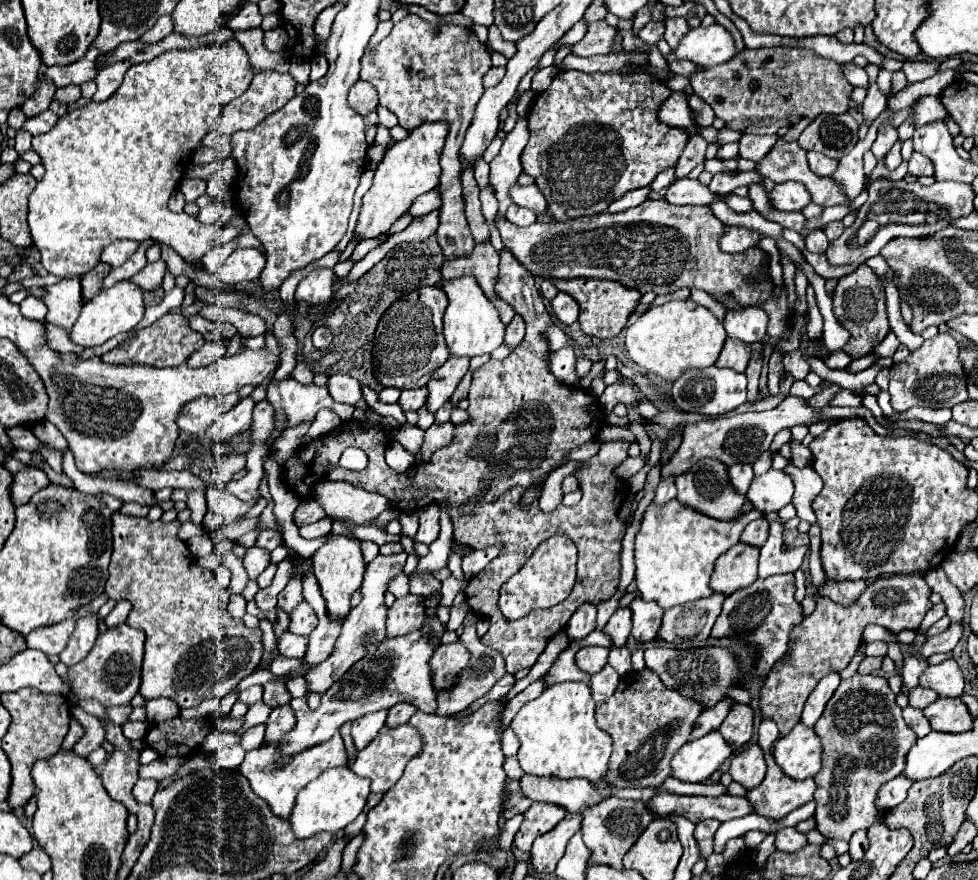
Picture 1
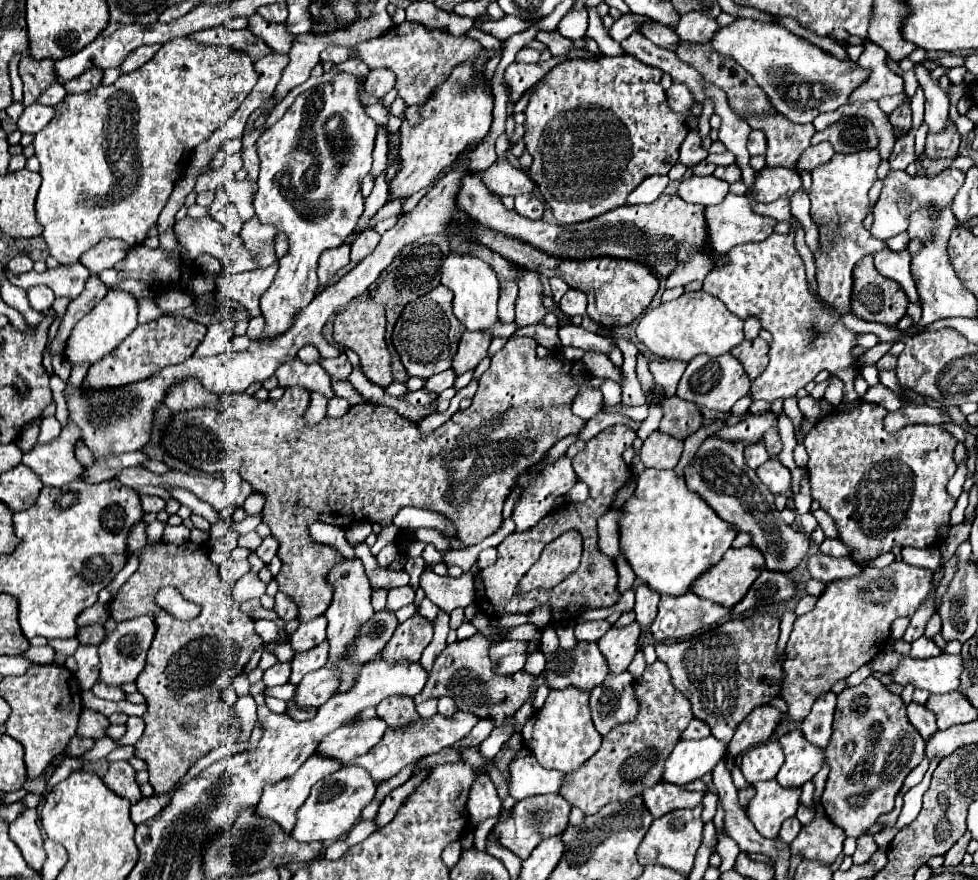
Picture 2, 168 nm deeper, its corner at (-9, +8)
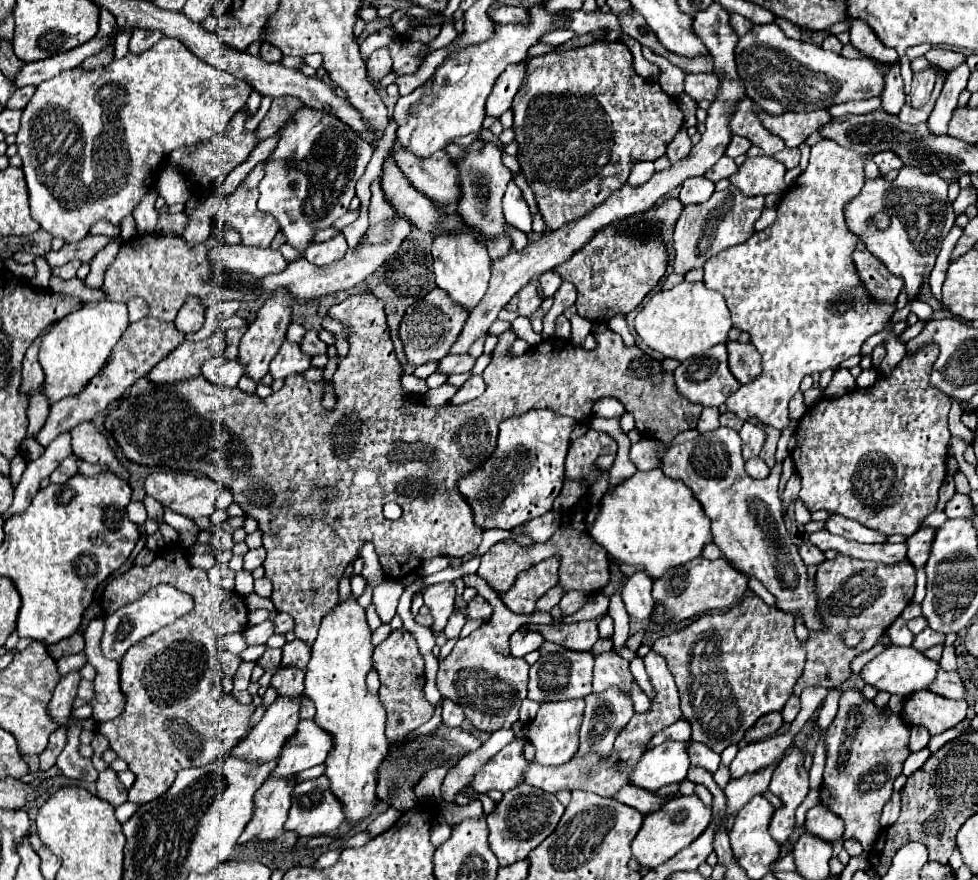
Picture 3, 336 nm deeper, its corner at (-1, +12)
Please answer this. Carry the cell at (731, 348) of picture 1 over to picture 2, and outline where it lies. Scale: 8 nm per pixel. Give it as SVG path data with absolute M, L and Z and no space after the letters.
M753 338L753 340L743 340L739 346L731 350L731 354L743 364L745 372L749 374L751 380L755 380L767 366L769 362L769 344L763 338Z

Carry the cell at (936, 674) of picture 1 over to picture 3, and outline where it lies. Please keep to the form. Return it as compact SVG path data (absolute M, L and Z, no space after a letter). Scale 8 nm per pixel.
M889 646L885 648L877 658L873 658L871 662L867 662L861 670L861 680L869 686L873 686L879 692L889 692L889 694L899 694L899 696L909 696L917 690L927 690L927 686L933 682L935 674L937 674L939 666L937 662L925 658L919 650L909 648L901 648L901 646Z

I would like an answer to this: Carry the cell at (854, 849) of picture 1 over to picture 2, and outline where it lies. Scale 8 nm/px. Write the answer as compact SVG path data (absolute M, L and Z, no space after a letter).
M871 834L861 836L861 838L857 840L857 850L855 850L855 854L853 854L853 864L865 864L875 850L877 850L875 838L873 838Z

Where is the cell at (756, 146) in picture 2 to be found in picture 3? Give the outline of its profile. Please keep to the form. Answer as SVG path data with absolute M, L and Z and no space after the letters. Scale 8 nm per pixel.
M733 136L731 138L731 142L729 142L729 146L727 146L727 156L729 158L737 158L737 156L741 156L741 154L747 154L747 150L751 148L751 142L747 140L747 138L741 138L741 136Z

